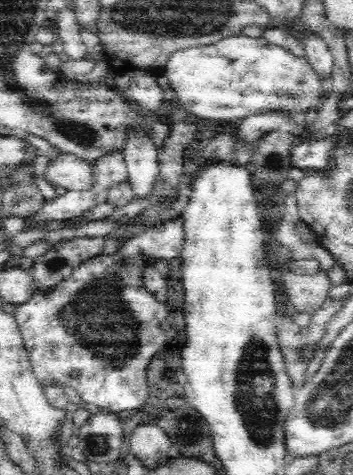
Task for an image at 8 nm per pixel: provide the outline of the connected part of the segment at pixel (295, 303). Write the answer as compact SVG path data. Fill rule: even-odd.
M275 271L275 278L279 285L284 284L292 312L308 312L312 315L329 299L328 290L332 284L325 273L295 275Z

